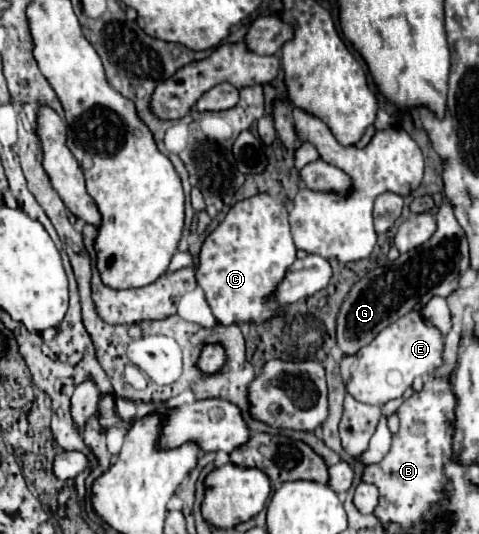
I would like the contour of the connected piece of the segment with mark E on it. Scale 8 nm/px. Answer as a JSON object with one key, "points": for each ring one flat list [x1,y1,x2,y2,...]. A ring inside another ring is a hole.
{"points":[[413,310,411,314,399,318,399,322,391,324,383,330,371,346,365,346,355,354,355,358,341,360,341,374,347,392,359,402,385,406,389,400,403,396,403,392,413,384,417,376,425,376,441,366,443,352,443,336,437,328,425,326,421,310]]}

